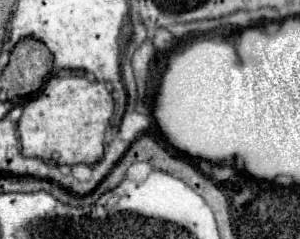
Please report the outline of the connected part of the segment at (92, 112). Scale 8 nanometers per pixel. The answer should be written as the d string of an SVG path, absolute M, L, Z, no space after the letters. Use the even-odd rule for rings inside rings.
M53 75L43 91L23 105L23 115L19 119L19 135L21 135L21 145L23 145L23 155L25 157L39 157L49 163L57 165L93 165L103 157L103 139L107 125L113 117L113 97L111 91L107 89L107 83L99 81L87 81L85 77L77 75Z

